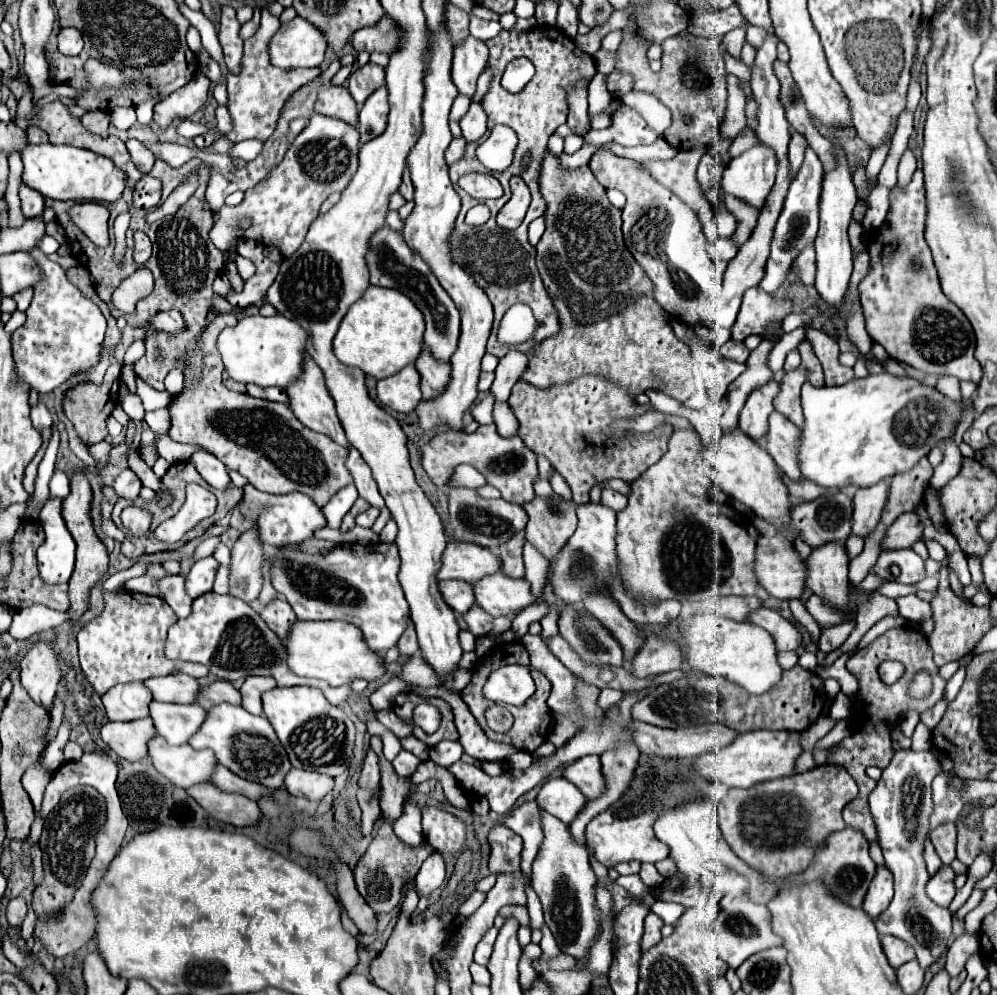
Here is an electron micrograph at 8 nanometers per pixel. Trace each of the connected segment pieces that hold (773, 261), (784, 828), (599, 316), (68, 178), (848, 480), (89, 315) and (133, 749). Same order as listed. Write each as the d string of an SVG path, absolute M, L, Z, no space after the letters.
M807 147L805 151L805 161L795 177L795 181L789 187L787 199L783 203L783 211L777 219L775 225L775 235L773 235L773 243L771 243L771 255L767 259L767 267L765 267L765 277L759 283L759 287L763 291L767 291L769 295L775 295L775 291L783 285L783 281L787 279L791 265L795 263L795 257L813 243L813 239L817 237L817 227L819 227L819 189L821 189L821 181L823 181L823 169L821 169L821 161L815 155L815 151L811 147Z
M825 763L813 767L807 773L773 779L749 789L729 789L729 793L719 801L719 825L725 841L739 857L743 857L751 867L759 869L769 881L777 881L785 875L805 871L815 855L817 845L823 843L833 831L845 829L841 811L855 797L857 785L855 779L847 773L847 769L843 769L841 765Z
M549 151L545 153L541 169L541 193L547 201L547 229L535 247L537 269L549 297L553 299L553 305L559 311L561 333L545 339L535 349L535 355L529 357L529 367L521 379L537 389L551 389L581 375L599 375L619 387L625 387L631 399L635 399L635 395L643 393L645 389L663 391L677 401L689 399L695 393L691 351L675 337L661 305L655 303L651 279L645 275L623 243L621 209L609 205L605 187L595 179L589 167L561 173L559 159Z
M27 145L23 151L23 181L31 189L37 189L43 197L61 201L99 201L113 203L123 195L127 175L105 155L77 149L71 145Z
M891 373L851 379L839 387L803 385L801 403L805 413L805 427L801 429L799 447L801 473L805 479L827 489L843 489L847 485L871 487L885 477L893 477L897 473L913 469L921 457L929 455L933 447L955 435L961 415L965 413L965 405L961 401L957 403L947 399L935 387L925 385L915 377L897 377Z
M33 249L31 255L43 269L45 281L35 285L33 301L25 311L25 325L11 335L13 359L17 365L17 375L27 381L31 389L37 393L49 393L69 377L87 373L101 361L105 317L91 299L83 297L83 293L67 281L65 271L57 263L49 261L41 249Z
M149 717L129 723L107 723L101 729L103 741L113 749L121 759L139 761L147 757L147 741L155 737L155 725Z

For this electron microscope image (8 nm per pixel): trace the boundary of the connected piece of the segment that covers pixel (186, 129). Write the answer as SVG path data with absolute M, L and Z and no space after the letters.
M191 119L179 121L179 125L177 125L177 133L179 133L181 137L187 137L187 139L193 139L193 137L203 135L203 133L207 133L207 131L209 131L209 129L207 129L203 123L193 123Z

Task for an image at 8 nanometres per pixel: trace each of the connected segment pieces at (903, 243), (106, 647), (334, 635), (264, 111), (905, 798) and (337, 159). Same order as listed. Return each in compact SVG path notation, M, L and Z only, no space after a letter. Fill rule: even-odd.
M921 169L915 171L911 183L903 189L903 191L897 191L893 189L891 191L891 209L889 209L889 215L887 215L887 221L885 221L885 231L881 235L881 241L885 243L881 251L871 251L869 247L869 255L871 255L871 269L867 273L867 277L859 283L859 297L861 297L861 305L863 305L863 313L865 313L865 323L867 323L867 333L871 335L873 341L881 343L885 347L885 351L889 353L889 357L897 359L897 361L903 361L923 373L935 373L935 375L955 375L957 379L965 379L965 381L973 381L973 383L979 383L981 381L981 367L979 367L979 361L975 359L975 333L971 329L971 323L967 321L967 317L963 315L963 311L953 305L941 291L939 287L939 279L937 279L937 269L933 265L933 259L931 259L931 249L929 245L925 243L925 237L923 237L923 231L925 231L925 219L927 219L927 203L925 203L925 187L923 187L923 173Z
M103 591L103 613L81 627L77 633L81 669L91 687L103 695L119 683L145 681L167 673L187 673L191 677L205 677L207 667L189 661L171 661L163 653L169 627L179 619L175 611L161 597L147 597L143 593Z
M297 621L283 639L287 647L287 663L295 675L325 679L329 685L349 685L353 679L377 681L385 675L383 655L371 653L363 641L359 627L343 621Z
M263 11L259 31L251 39L245 41L241 71L239 73L227 73L227 77L225 77L227 99L229 99L227 109L229 109L229 115L233 119L233 129L229 133L225 133L223 137L227 137L231 143L239 143L245 139L267 141L271 137L271 133L275 131L275 125L277 125L277 119L281 115L285 101L297 89L311 83L321 73L319 67L313 67L313 69L279 69L279 67L271 65L269 53L267 53L267 43L277 33L277 29L279 29L279 21L273 19L271 13Z
M911 749L897 751L893 755L891 763L883 769L881 779L877 781L877 787L873 789L873 793L869 797L871 815L875 821L877 833L879 833L879 845L883 849L885 865L895 877L893 901L875 919L875 927L881 935L893 935L893 937L901 937L903 941L907 941L917 951L917 959L919 959L919 965L923 969L927 969L947 949L947 939L951 937L951 913L949 913L949 909L935 905L925 893L925 885L931 877L927 873L925 859L923 859L923 841L929 835L929 817L931 817L931 809L933 809L933 789L931 789L933 779L935 779L933 773L925 773L925 751L911 751Z
M315 113L309 119L309 125L289 145L289 151L285 153L283 161L279 165L275 165L275 169L271 169L271 173L267 173L267 177L263 181L259 181L259 185L245 191L245 199L243 199L241 205L221 209L221 215L217 217L217 221L215 221L215 225L209 233L211 241L215 243L215 247L231 247L231 243L235 239L243 237L243 239L253 239L253 241L263 243L263 245L273 245L273 247L279 249L279 253L283 257L291 257L299 249L299 245L303 243L309 225L317 219L321 203L331 193L343 191L349 185L349 181L355 175L357 165L359 165L357 151L359 151L359 131L355 127L347 125L345 121L337 121L337 119L323 117L323 115ZM241 217L249 217L253 221L249 229L237 229L235 227L235 223Z

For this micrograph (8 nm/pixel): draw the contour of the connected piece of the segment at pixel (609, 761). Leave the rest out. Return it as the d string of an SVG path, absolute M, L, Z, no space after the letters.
M627 741L627 745L621 745L619 749L611 749L601 755L603 775L607 779L607 791L599 801L589 801L589 807L569 825L569 833L571 837L575 837L575 841L585 845L587 823L623 795L623 791L631 783L633 771L637 767L637 759L639 759L639 749L635 749L631 741Z

